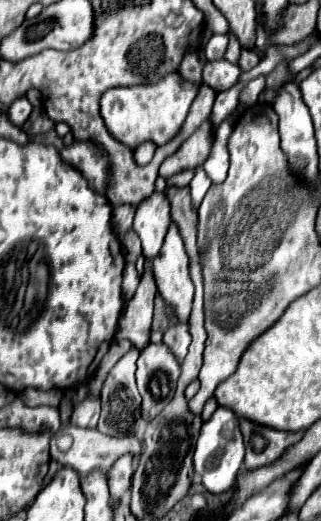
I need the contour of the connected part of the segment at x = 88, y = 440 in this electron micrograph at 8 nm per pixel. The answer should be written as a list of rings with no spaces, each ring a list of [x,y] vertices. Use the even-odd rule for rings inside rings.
[[[66,425],[62,429],[72,437],[72,447],[68,451],[60,451],[56,445],[56,437],[50,443],[50,457],[60,467],[70,467],[80,475],[90,471],[108,471],[118,455],[126,451],[138,451],[140,455],[140,441],[136,437],[130,439],[108,439],[98,429],[80,429],[74,425]]]

